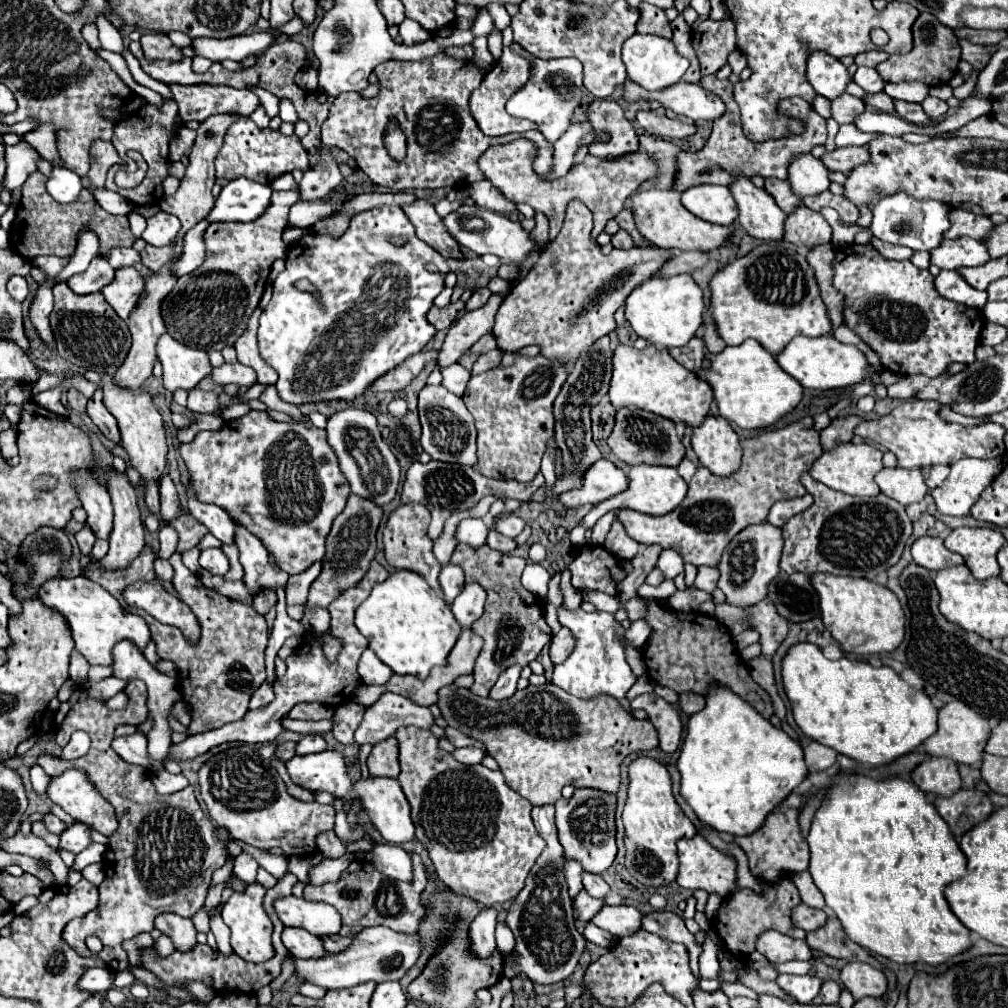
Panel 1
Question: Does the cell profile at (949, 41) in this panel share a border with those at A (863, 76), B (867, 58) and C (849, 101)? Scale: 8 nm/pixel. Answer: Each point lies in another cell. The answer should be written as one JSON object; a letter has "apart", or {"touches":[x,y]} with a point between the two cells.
{"A":{"touches":[880,75]},"B":{"touches":[882,61]},"C":"apart"}

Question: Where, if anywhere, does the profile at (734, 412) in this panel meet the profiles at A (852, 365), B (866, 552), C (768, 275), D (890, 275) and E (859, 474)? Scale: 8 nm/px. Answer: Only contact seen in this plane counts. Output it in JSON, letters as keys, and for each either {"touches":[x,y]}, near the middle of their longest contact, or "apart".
{"A":{"touches":[788,373]},"B":"apart","C":{"touches":[758,342]},"D":"apart","E":"apart"}

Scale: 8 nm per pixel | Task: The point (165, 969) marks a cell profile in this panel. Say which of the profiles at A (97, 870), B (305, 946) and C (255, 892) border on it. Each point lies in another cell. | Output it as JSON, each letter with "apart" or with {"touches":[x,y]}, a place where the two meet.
{"A":"apart","B":{"touches":[283,942]},"C":{"touches":[253,961]}}

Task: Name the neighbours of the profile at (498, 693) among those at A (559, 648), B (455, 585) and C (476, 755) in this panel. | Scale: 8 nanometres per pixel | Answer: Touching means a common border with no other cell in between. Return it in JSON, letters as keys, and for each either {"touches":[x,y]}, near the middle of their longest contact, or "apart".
{"A":"apart","B":"apart","C":"apart"}

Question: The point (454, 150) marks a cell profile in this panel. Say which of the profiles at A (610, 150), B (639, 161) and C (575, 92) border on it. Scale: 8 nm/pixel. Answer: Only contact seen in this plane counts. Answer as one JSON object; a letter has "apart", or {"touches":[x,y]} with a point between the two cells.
{"A":"apart","B":{"touches":[511,142]},"C":{"touches":[543,136]}}

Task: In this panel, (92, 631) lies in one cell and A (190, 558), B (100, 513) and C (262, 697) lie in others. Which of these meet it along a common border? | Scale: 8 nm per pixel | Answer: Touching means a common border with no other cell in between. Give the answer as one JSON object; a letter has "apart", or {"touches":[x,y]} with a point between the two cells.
{"A":"apart","B":"apart","C":"apart"}

